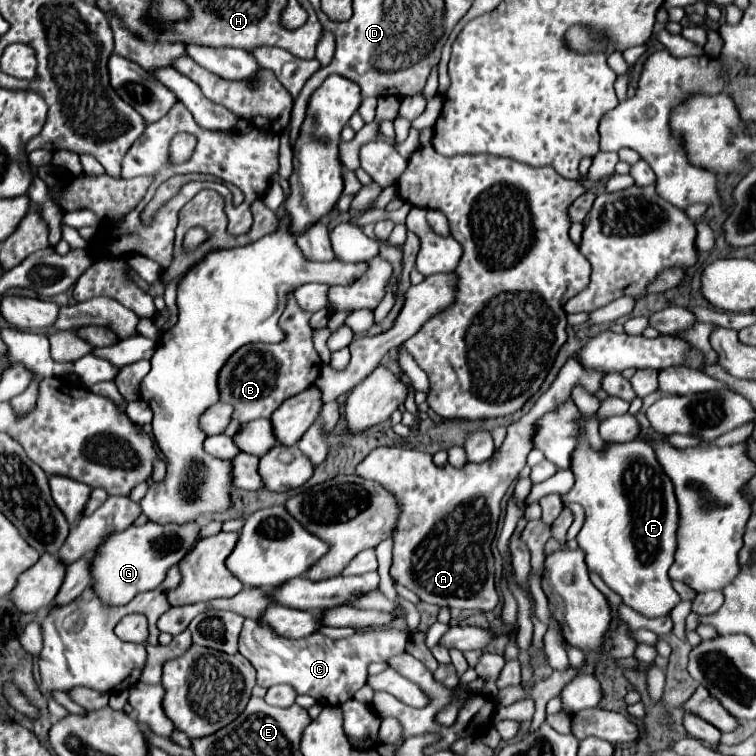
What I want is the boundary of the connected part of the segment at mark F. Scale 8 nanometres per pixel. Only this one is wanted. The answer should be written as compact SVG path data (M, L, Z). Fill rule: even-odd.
M579 435L577 447L571 453L571 471L575 483L569 493L563 495L563 503L575 501L585 509L585 525L577 535L579 547L585 551L585 561L591 571L597 571L603 581L623 597L623 603L645 617L663 617L681 601L677 591L671 587L667 571L677 551L677 529L679 529L679 507L673 493L673 483L665 475L655 451L645 441L627 443L605 443L603 449L593 449L589 441Z

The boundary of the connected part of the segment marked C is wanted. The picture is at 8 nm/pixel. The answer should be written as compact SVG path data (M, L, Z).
M245 619L239 637L239 653L243 653L257 669L257 685L267 689L285 683L297 693L311 695L321 705L343 705L365 685L369 663L389 661L391 657L405 653L407 641L409 633L395 627L363 631L345 639L329 639L315 633L313 637L291 641L275 635L275 631L261 621Z

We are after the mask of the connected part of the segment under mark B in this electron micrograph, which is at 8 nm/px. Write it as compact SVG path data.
M289 295L287 311L283 311L279 319L279 327L283 329L285 339L275 345L245 345L243 349L233 353L231 361L227 361L223 373L219 373L219 391L221 401L235 405L235 421L247 423L259 417L271 417L285 399L305 391L309 385L315 383L321 371L321 359L311 341L313 329L309 327L309 317L311 313L301 311L293 295Z

